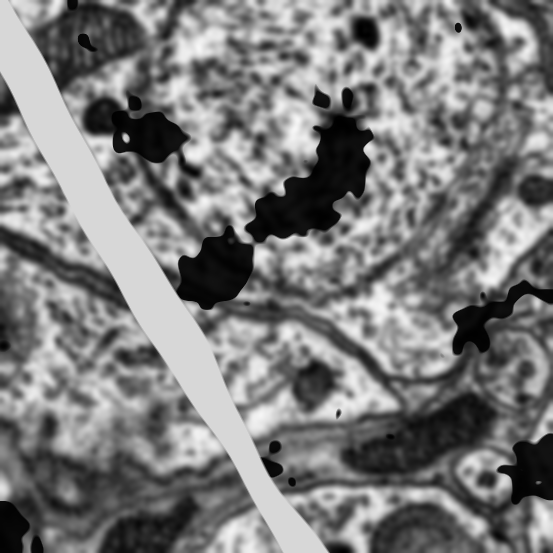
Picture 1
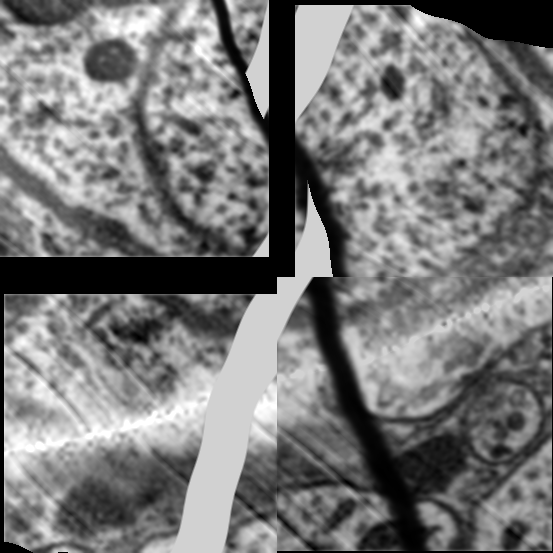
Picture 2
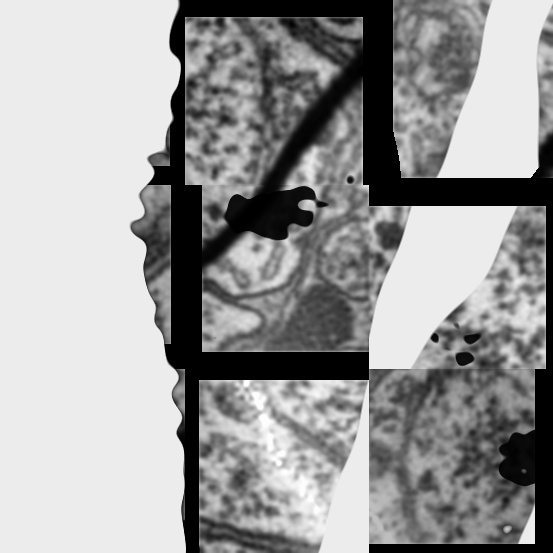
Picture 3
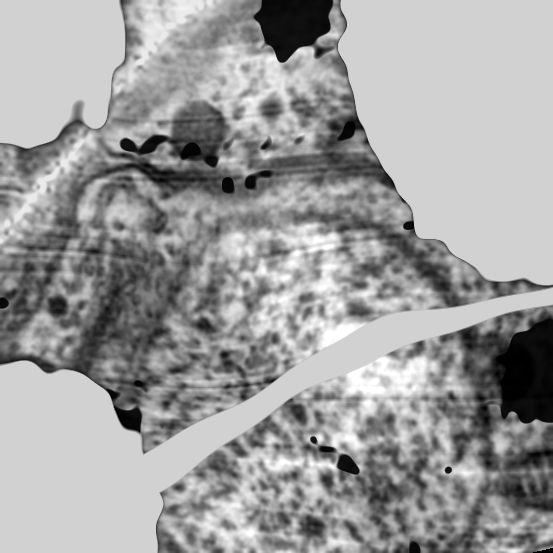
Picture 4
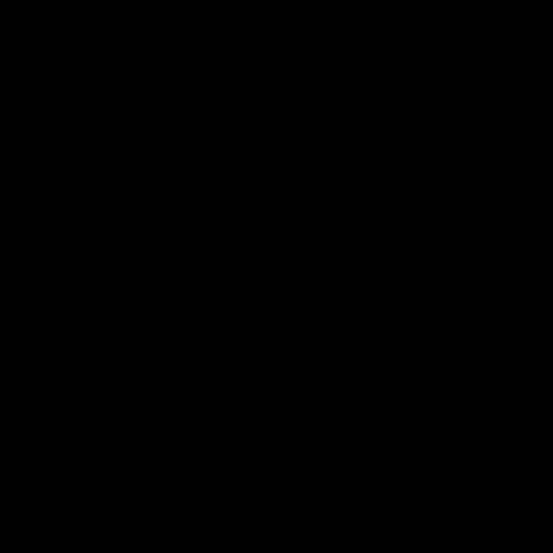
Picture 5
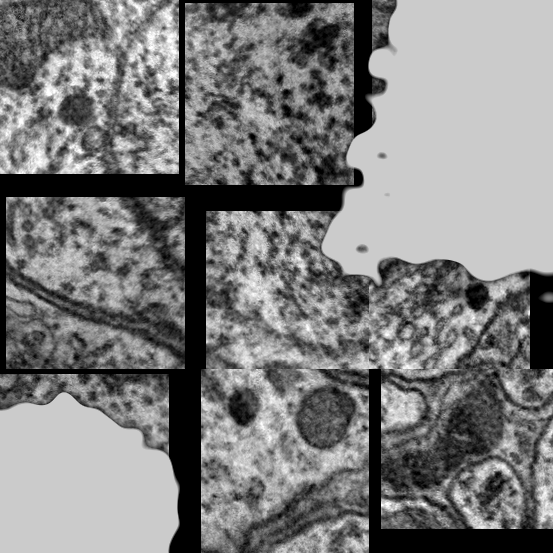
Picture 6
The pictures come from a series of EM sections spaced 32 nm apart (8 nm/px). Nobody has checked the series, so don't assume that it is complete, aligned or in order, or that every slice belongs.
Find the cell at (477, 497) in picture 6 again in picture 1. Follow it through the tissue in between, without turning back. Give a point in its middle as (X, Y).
(489, 477)

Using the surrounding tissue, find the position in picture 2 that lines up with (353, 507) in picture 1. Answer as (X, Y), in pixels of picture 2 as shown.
(352, 508)

